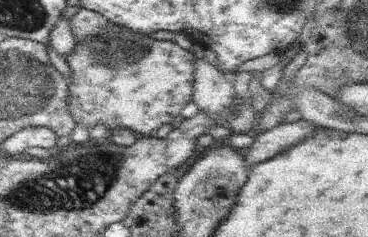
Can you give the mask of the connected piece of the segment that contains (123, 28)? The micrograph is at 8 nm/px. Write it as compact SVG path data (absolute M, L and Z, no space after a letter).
M116 24L116 29L116 33L102 30L98 36L88 36L86 40L77 42L69 57L65 57L72 71L72 79L67 80L70 91L68 111L77 125L90 130L102 123L108 130L124 127L140 136L152 136L162 125L172 123L184 106L192 101L197 59L191 51L182 49L176 42L154 39L150 34L138 32L124 24Z

